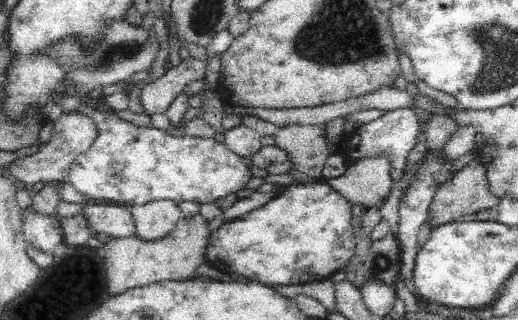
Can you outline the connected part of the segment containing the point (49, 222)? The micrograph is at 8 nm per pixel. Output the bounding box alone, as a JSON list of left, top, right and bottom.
[22,206,64,254]

